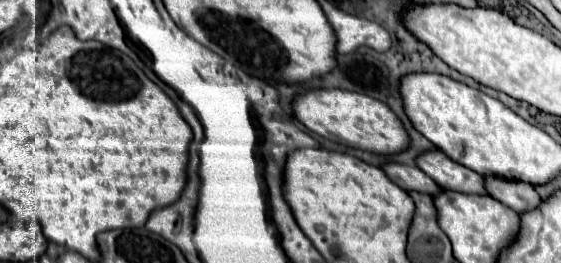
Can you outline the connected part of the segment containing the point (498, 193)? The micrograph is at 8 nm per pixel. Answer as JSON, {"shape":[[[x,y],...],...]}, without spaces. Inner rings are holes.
{"shape":[[[487,178],[487,190],[495,200],[503,202],[505,206],[513,208],[519,214],[535,210],[543,202],[541,196],[535,192],[535,188],[525,182]]]}

